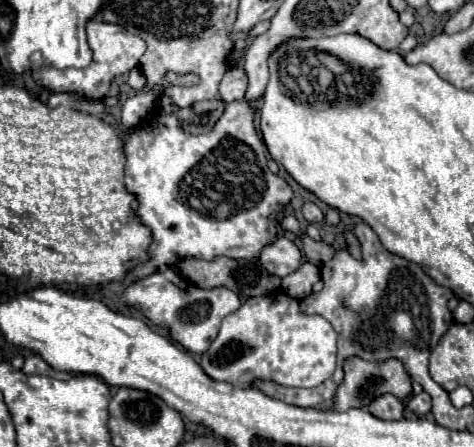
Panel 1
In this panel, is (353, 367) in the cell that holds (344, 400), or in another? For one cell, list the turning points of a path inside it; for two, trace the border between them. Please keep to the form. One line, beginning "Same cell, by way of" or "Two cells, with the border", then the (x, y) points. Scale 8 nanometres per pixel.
Same cell, by way of (351, 384)

